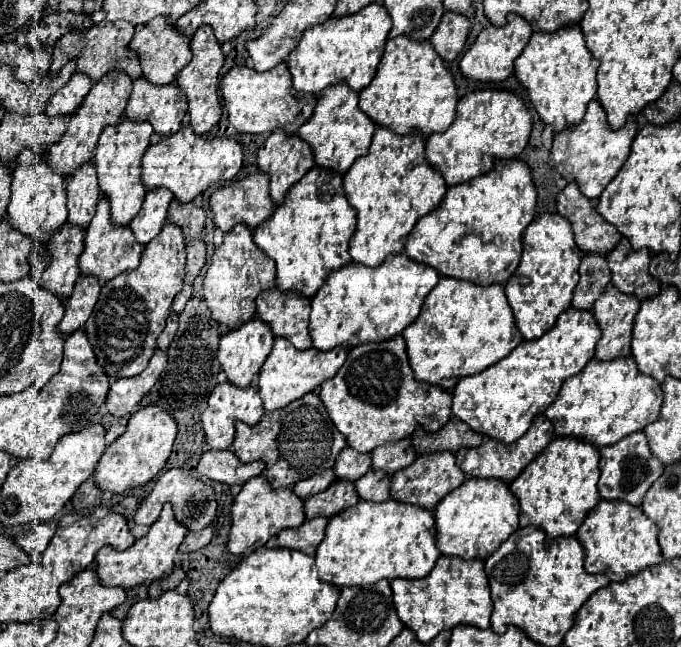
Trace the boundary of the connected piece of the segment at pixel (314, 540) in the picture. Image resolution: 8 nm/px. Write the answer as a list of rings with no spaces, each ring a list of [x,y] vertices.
[[[314,517],[306,519],[296,529],[282,529],[278,533],[278,545],[288,549],[302,549],[306,553],[314,553],[320,541],[324,539],[328,519],[326,517]]]

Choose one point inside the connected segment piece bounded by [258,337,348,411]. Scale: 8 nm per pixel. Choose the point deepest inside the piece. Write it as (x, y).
(287, 373)

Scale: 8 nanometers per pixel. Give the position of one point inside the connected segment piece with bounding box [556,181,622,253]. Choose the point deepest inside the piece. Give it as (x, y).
(594, 234)

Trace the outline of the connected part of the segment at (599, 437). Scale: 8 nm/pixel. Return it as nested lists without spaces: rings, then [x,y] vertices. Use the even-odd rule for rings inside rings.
[[[618,357],[612,361],[592,359],[582,373],[562,383],[558,397],[546,409],[546,417],[552,421],[556,435],[582,437],[598,447],[604,447],[656,421],[660,405],[660,383],[654,377],[642,375],[632,357]]]

